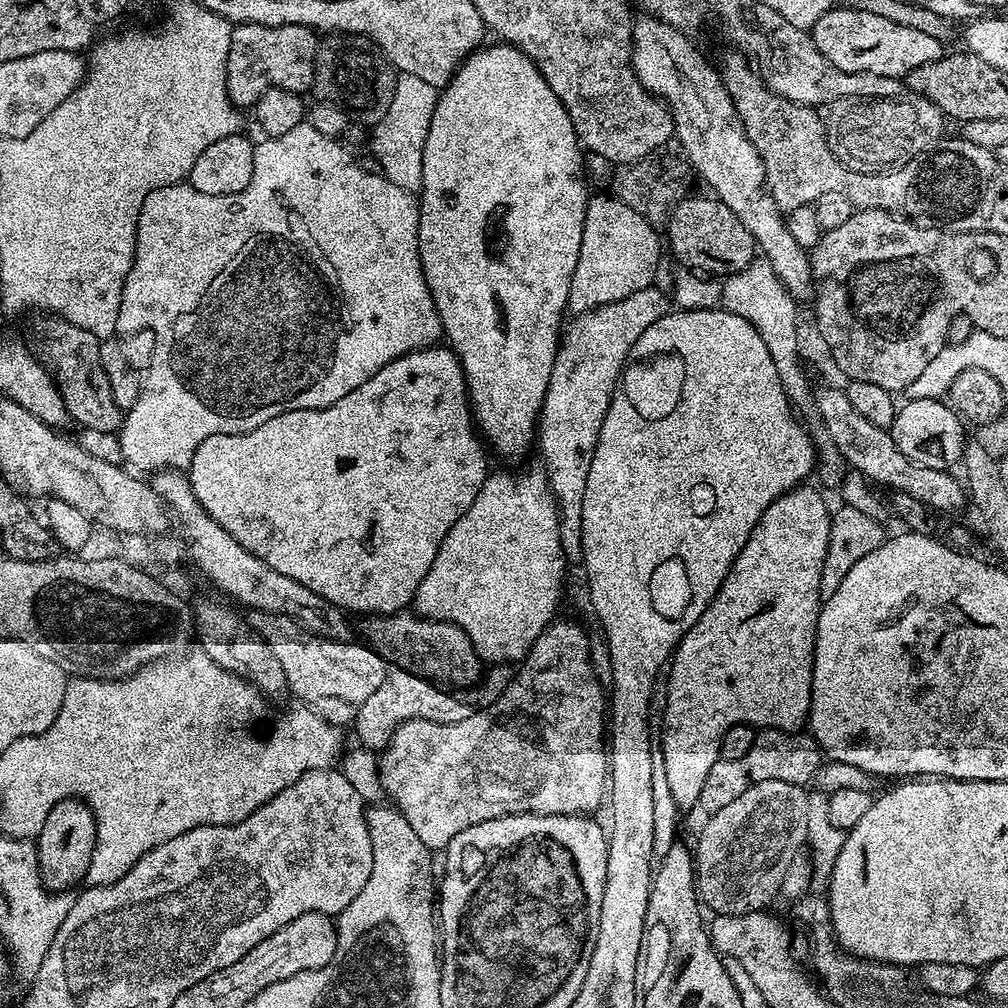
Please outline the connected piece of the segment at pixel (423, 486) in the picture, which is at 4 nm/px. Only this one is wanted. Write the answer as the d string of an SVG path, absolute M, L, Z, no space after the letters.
M440 347L417 348L414 352L399 356L397 360L378 370L378 374L362 382L358 390L350 390L346 398L338 398L338 402L334 402L329 408L290 410L286 414L278 414L278 418L270 418L270 422L262 422L262 426L249 432L239 432L233 436L218 434L206 438L192 455L192 462L186 469L188 484L196 501L246 551L278 570L278 574L286 574L286 578L302 582L302 586L306 586L337 609L349 608L352 612L368 612L364 614L391 614L407 609L416 599L416 591L422 585L422 578L426 578L430 566L434 566L434 558L446 534L454 526L454 522L458 522L458 518L462 518L462 514L470 510L470 502L474 502L478 490L482 490L484 480L490 474L488 456L476 437L478 432L474 427L474 412L468 399L464 368L451 347Z

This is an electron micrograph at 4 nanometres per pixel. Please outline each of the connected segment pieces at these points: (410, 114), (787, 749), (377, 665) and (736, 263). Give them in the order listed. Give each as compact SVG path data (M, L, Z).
M400 74L396 77L394 98L390 110L377 124L371 125L372 156L380 163L379 171L394 186L402 186L407 192L419 193L422 186L422 154L424 135L438 99L437 85L422 82L414 74Z
M766 728L757 731L754 746L743 758L716 760L710 766L710 774L706 774L706 782L702 785L702 794L698 794L699 811L704 811L705 817L718 814L734 798L739 798L758 782L790 782L801 786L808 783L821 771L822 753L819 744L804 730L781 730Z
M257 610L251 616L253 626L260 631L257 632L259 639L264 641L274 658L278 658L286 674L289 693L305 705L316 706L320 696L329 696L332 700L358 706L366 702L378 686L382 686L382 678L386 678L390 671L389 665L371 646L321 638L315 632L305 630L289 616L272 616Z
M708 194L681 199L667 220L667 230L667 247L668 244L672 247L673 254L685 264L685 269L700 274L727 278L749 268L758 256L756 240L750 230L738 222L736 215L721 200Z

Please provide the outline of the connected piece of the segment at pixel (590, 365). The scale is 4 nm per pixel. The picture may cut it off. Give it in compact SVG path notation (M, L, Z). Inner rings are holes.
M653 286L651 288L643 288L638 290L638 294L630 294L630 298L622 298L618 302L613 304L607 304L602 308L596 308L593 312L585 312L579 315L576 325L572 329L565 331L562 336L562 343L556 350L556 361L552 367L552 373L550 374L550 382L548 383L548 389L544 394L544 405L542 407L542 415L538 420L538 432L540 428L540 452L544 455L544 461L542 461L543 467L548 473L548 485L552 487L552 497L556 500L556 507L560 510L560 550L565 557L581 555L580 543L582 542L582 498L586 498L586 474L590 474L590 462L594 458L594 450L596 449L596 443L598 442L598 434L602 430L602 422L604 421L604 415L606 410L610 406L612 401L612 391L616 388L616 381L620 379L620 373L624 371L626 363L626 357L629 350L634 346L634 342L638 342L638 338L642 334L642 330L646 330L646 326L650 326L654 322L658 322L658 318L662 318L669 311L670 302L663 294L659 292L659 287Z

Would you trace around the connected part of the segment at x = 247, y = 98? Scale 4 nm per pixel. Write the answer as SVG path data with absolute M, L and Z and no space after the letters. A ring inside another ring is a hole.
M237 24L232 29L228 55L228 93L237 106L255 105L268 88L307 93L316 78L317 33L306 26Z

